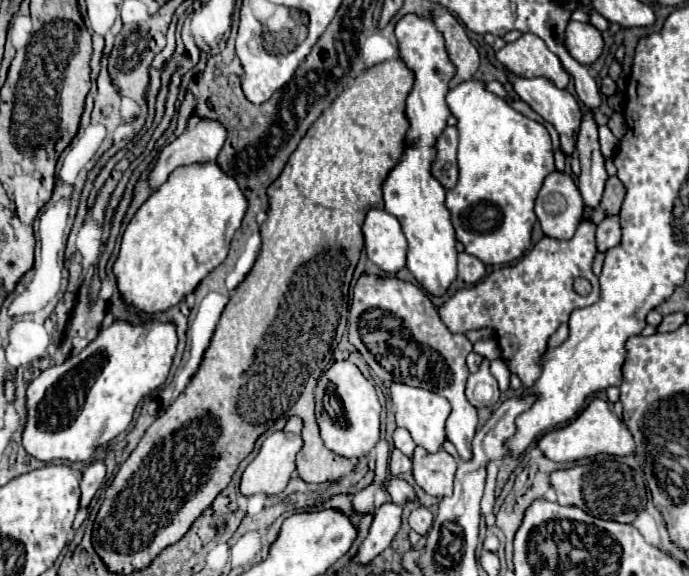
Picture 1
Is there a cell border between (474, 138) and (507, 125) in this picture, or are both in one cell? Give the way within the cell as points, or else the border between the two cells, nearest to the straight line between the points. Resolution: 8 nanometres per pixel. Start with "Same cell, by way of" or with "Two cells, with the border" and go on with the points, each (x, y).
Same cell, by way of (492, 121)

